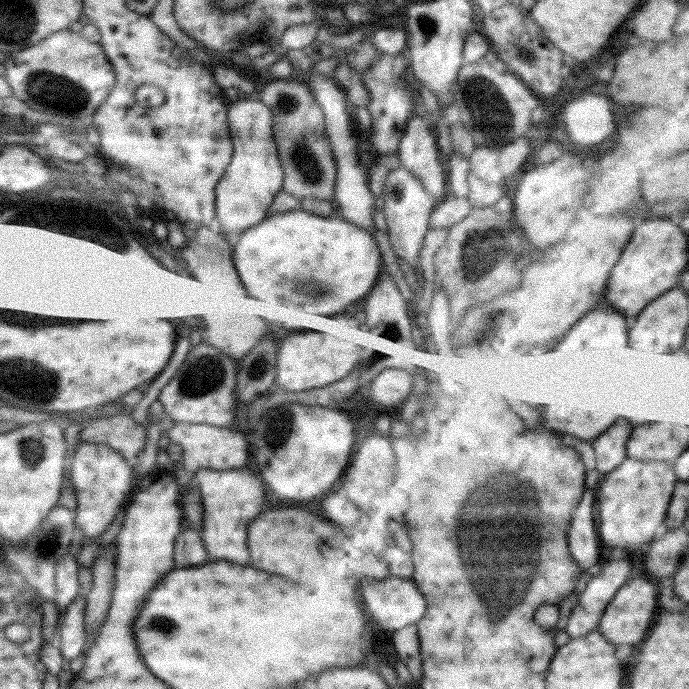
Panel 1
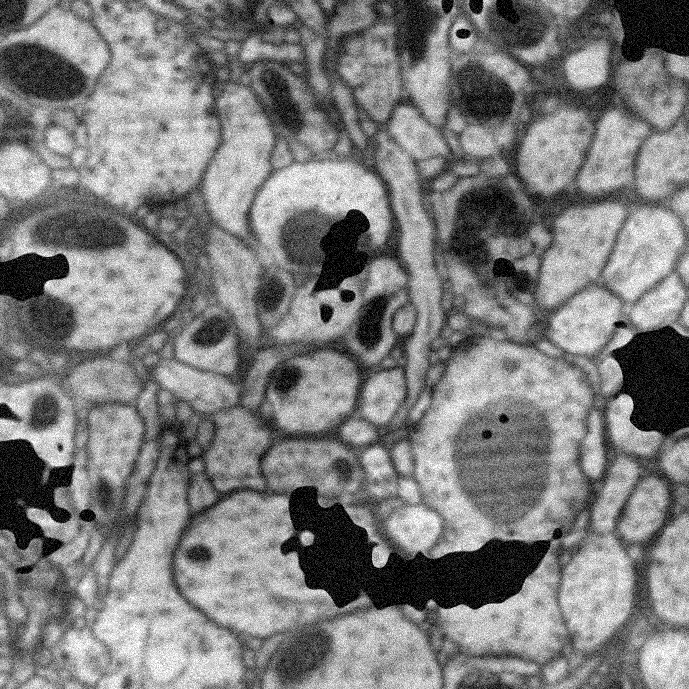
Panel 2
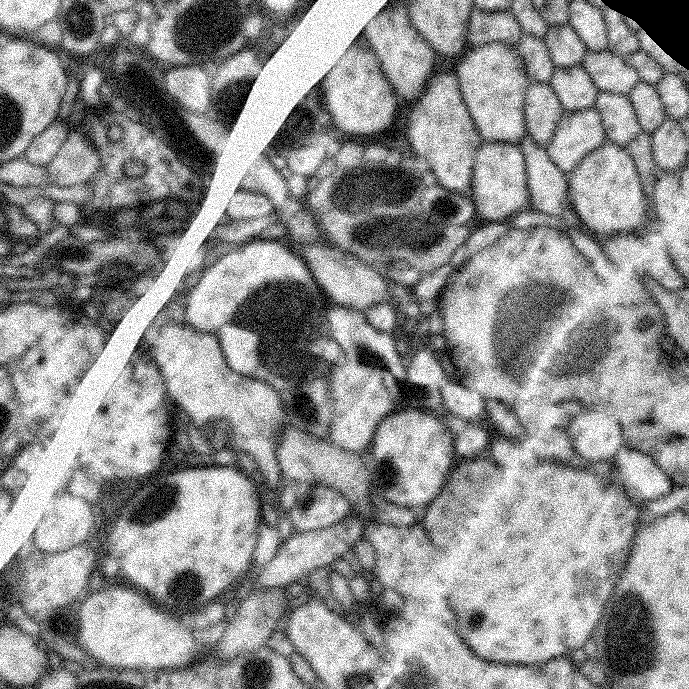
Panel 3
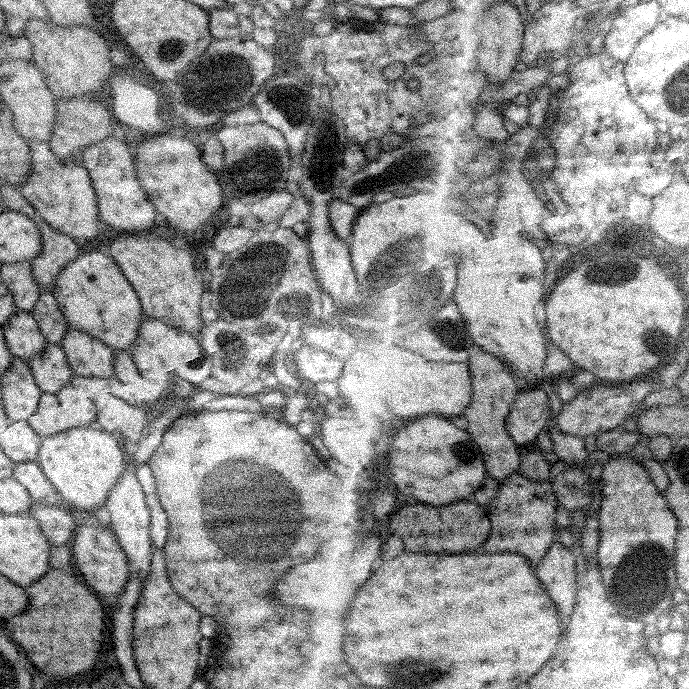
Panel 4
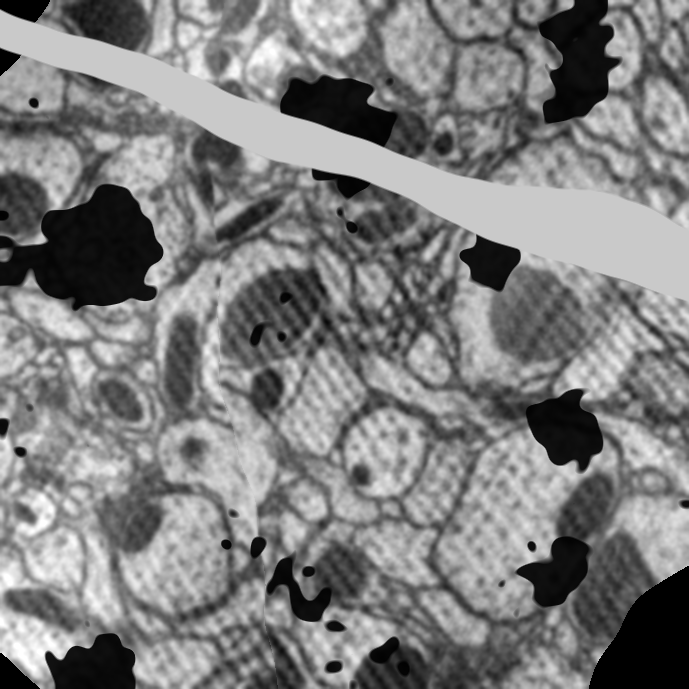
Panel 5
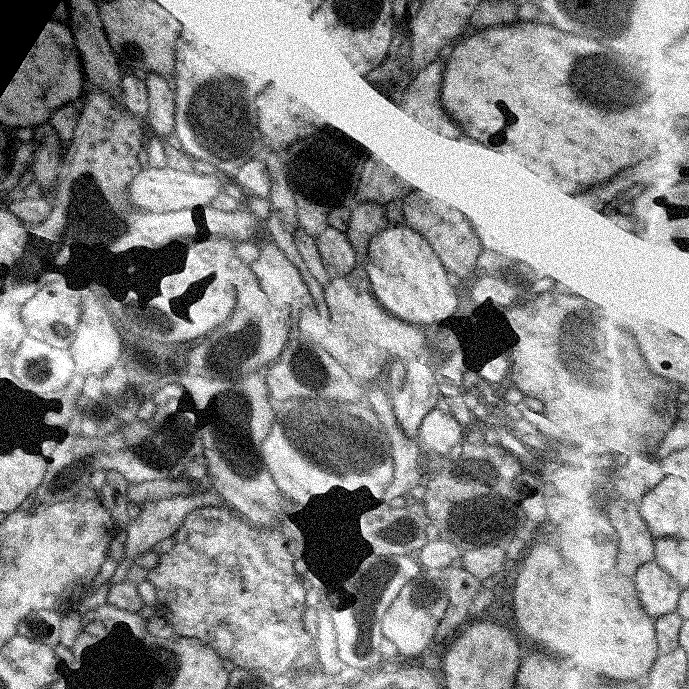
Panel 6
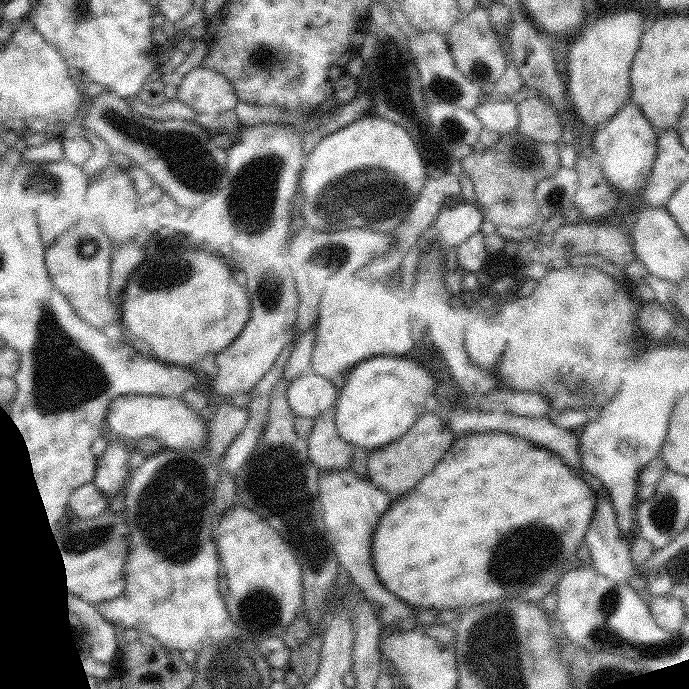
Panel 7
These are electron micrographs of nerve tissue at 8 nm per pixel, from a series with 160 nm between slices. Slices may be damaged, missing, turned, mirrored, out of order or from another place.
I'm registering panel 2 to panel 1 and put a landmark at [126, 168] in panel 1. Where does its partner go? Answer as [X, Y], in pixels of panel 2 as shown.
[124, 157]

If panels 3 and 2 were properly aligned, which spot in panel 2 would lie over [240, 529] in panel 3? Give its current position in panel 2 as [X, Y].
[138, 311]

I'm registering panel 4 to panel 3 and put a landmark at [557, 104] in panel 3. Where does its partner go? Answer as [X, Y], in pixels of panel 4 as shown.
[81, 373]

